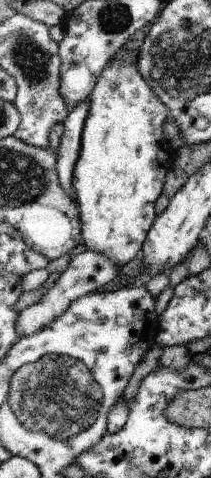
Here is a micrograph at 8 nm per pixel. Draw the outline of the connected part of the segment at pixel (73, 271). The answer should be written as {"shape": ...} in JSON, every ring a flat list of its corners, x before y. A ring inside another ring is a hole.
{"shape":[[85,250,75,256,56,285,47,291,37,304,22,311,21,320,17,321,17,333,21,335,21,338,37,335,39,331,55,323,59,317,63,317,77,299,81,299,88,293,104,290,105,285,111,286,115,283,119,269,120,267,105,257,105,254,97,253,97,251]]}

